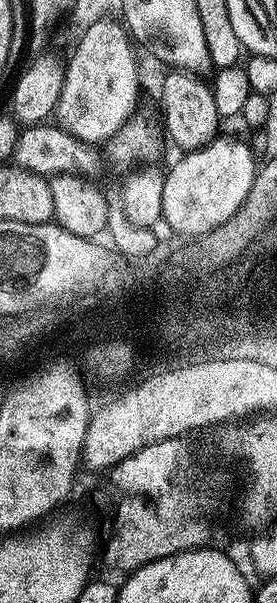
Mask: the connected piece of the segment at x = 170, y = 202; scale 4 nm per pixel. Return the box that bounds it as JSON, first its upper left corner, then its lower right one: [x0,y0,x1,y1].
[162,135,256,239]

